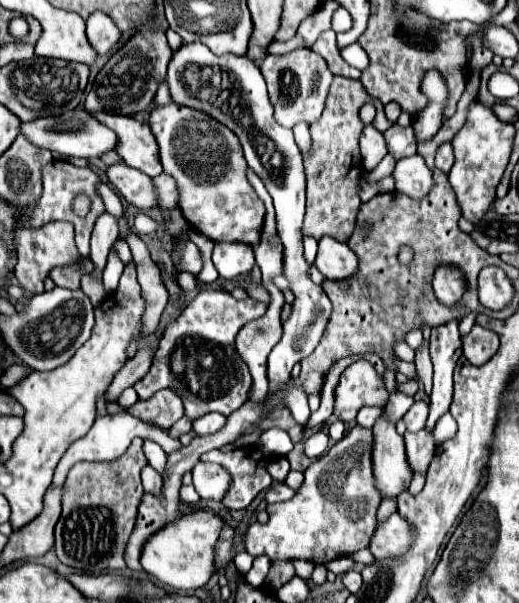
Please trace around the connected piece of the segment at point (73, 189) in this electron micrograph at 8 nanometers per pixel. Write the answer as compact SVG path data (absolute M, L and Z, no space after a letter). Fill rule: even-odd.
M52 160L44 166L42 170L42 182L44 182L44 190L42 190L42 198L38 200L36 208L34 208L34 214L30 218L28 224L32 226L42 226L46 222L52 222L52 220L64 220L64 222L72 222L74 228L76 228L76 238L78 238L78 250L84 258L90 256L90 234L92 234L92 228L94 228L94 222L96 218L104 212L104 204L100 200L100 196L96 194L96 184L100 182L100 178L90 170L90 168L76 168L72 166L70 162L66 160ZM78 194L84 194L88 200L90 200L90 212L82 218L78 214L72 212L72 200L78 196Z

